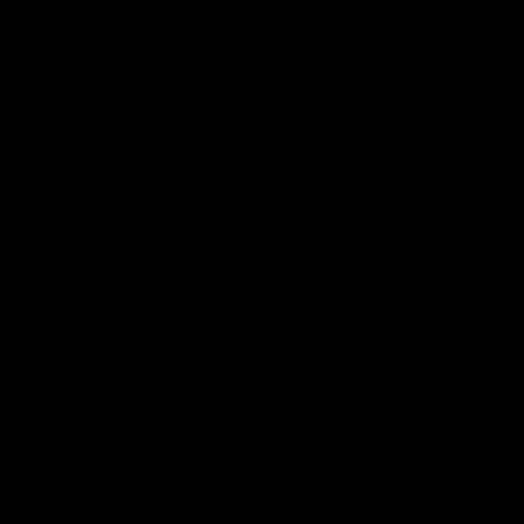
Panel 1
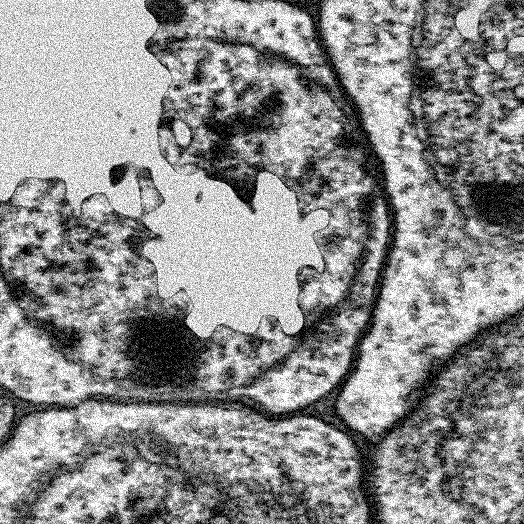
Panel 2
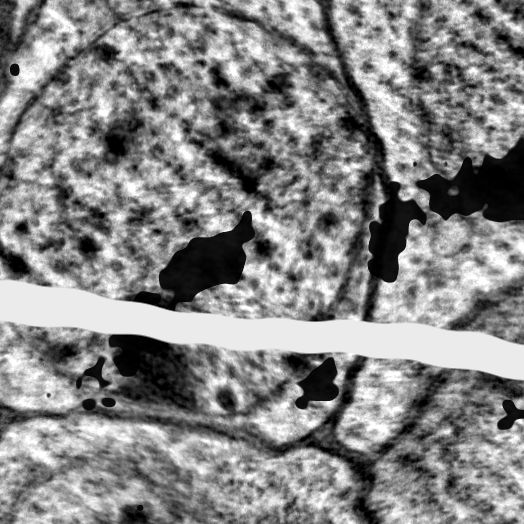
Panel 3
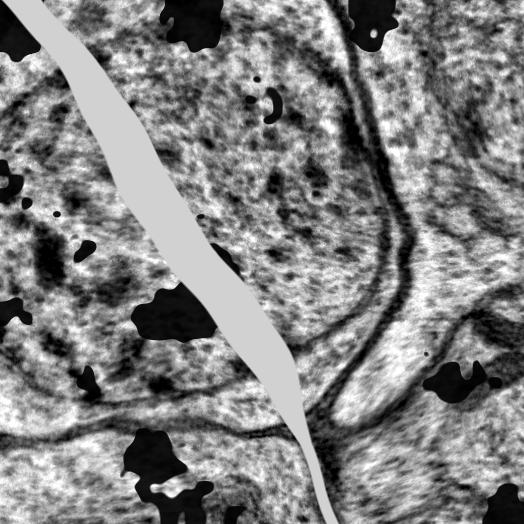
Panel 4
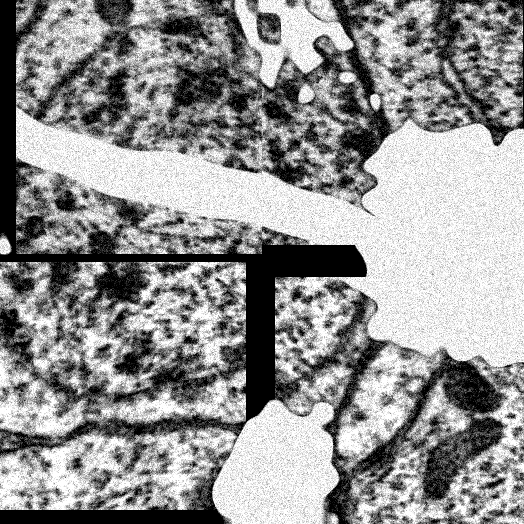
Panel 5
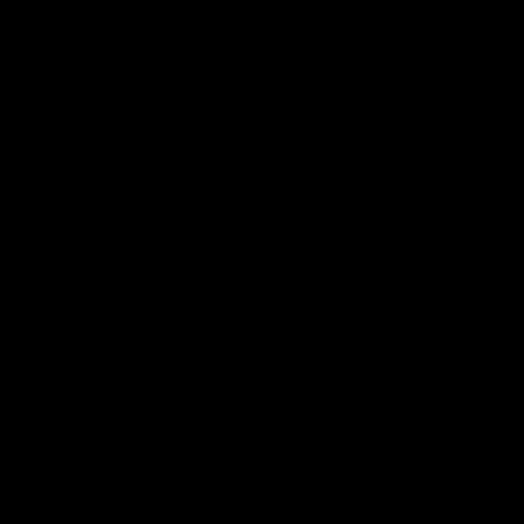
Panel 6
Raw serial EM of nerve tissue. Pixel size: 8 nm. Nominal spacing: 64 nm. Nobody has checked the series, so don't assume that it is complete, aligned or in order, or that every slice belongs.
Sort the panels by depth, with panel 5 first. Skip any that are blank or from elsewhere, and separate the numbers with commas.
5, 4, 3, 2

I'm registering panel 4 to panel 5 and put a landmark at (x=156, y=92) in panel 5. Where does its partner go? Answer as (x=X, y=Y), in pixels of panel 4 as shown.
(x=136, y=103)

